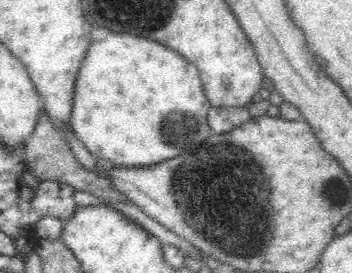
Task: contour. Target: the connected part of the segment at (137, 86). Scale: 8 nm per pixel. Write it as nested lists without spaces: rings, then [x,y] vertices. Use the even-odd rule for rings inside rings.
[[[111,33],[107,39],[103,41],[95,41],[89,45],[87,57],[83,59],[81,69],[75,84],[75,101],[72,111],[72,129],[78,139],[83,141],[87,149],[91,151],[95,157],[98,157],[102,162],[108,165],[111,169],[149,169],[155,165],[161,165],[165,161],[171,161],[181,155],[189,145],[193,143],[201,143],[205,139],[209,139],[211,133],[210,125],[208,124],[208,111],[211,108],[211,102],[203,91],[203,84],[200,78],[198,68],[189,61],[179,57],[175,51],[155,43],[155,41],[147,41],[141,37],[133,37],[133,35],[119,35],[119,33]]]

